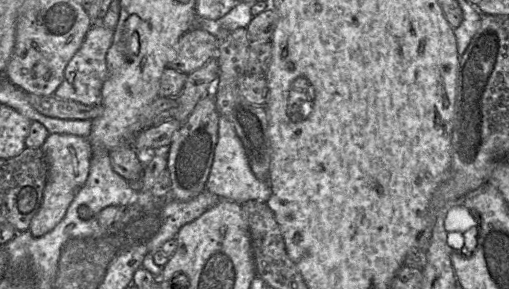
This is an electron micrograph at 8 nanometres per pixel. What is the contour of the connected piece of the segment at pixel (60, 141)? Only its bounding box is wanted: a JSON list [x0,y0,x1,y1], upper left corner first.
[28,134,92,237]

